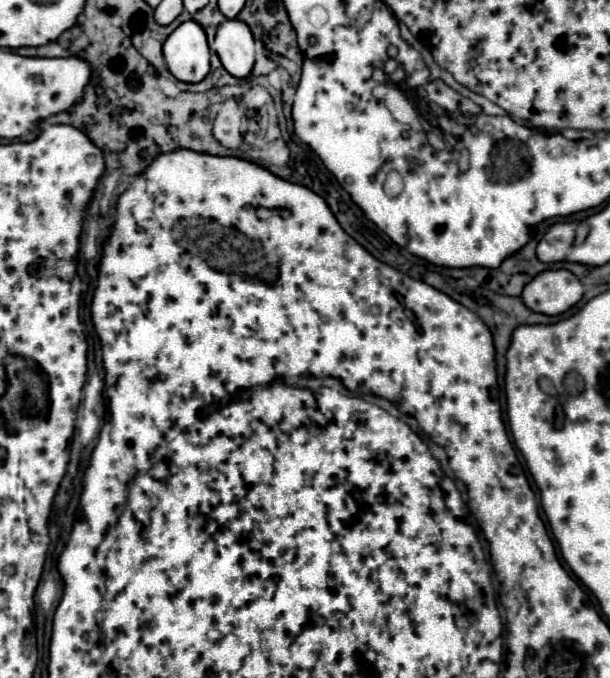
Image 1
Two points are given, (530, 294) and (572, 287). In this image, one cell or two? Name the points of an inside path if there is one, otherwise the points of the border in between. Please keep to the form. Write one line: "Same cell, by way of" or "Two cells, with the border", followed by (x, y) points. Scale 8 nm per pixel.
Same cell, by way of (551, 291)

